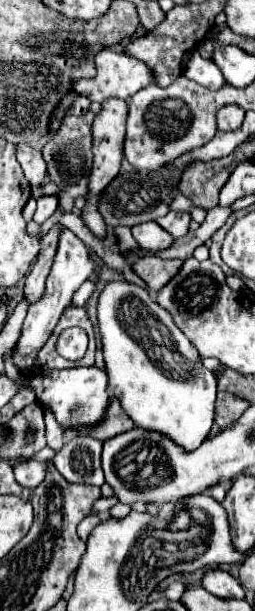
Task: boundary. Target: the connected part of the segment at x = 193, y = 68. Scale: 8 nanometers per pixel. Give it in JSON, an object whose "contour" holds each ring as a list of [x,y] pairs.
{"contour":[[[191,51],[191,55],[185,55],[183,59],[183,75],[187,79],[193,79],[201,83],[207,89],[221,89],[225,81],[223,73],[213,61],[207,61],[199,55],[199,51]]]}

